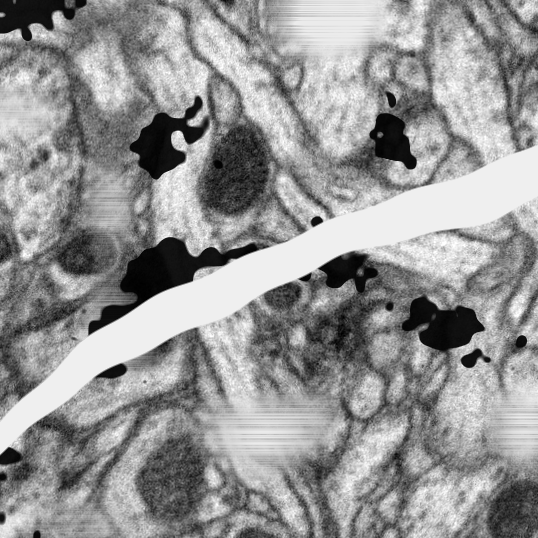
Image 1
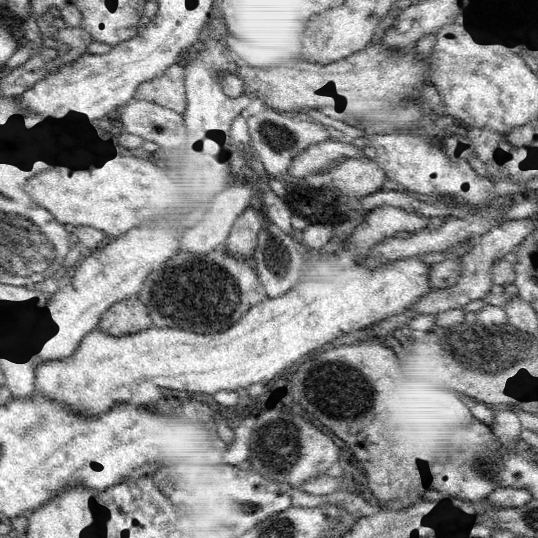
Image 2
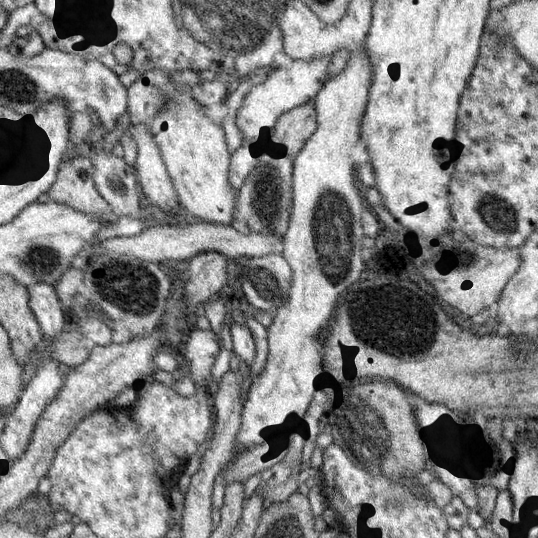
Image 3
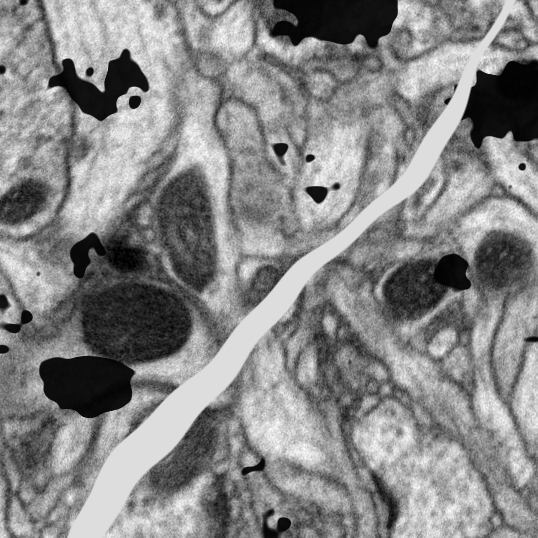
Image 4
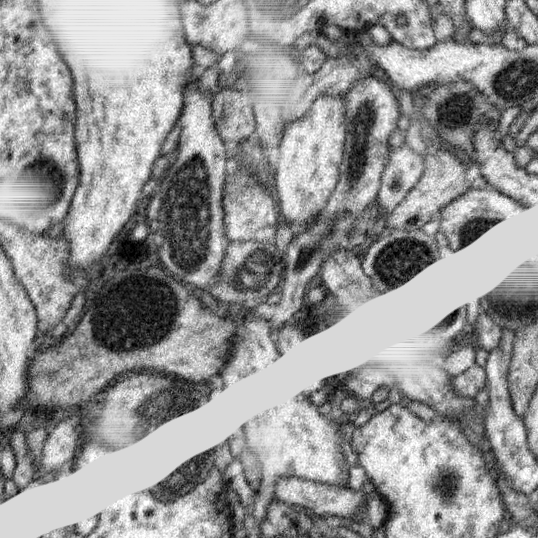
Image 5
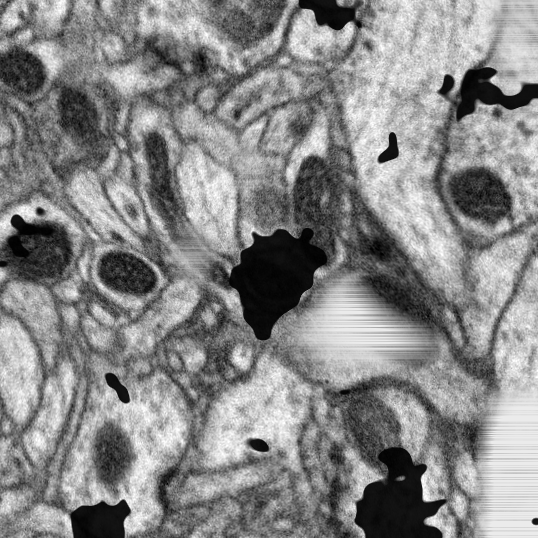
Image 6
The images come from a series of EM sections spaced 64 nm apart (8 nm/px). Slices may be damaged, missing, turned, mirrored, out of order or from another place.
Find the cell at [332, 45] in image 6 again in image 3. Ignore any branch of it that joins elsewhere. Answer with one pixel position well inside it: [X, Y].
[306, 38]

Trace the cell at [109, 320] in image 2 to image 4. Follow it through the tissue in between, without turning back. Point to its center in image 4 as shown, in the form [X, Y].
[238, 123]

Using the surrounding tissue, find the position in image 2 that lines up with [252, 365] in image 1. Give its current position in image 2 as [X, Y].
[347, 286]

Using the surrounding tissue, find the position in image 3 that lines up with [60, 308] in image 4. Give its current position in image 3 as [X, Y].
[454, 312]

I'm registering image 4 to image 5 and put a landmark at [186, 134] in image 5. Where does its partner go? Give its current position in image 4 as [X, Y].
[185, 144]

